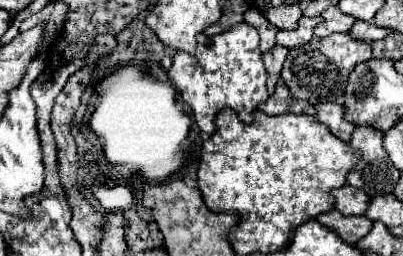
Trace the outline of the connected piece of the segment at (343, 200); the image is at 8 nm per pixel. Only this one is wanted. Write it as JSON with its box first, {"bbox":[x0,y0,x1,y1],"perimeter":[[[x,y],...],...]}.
{"bbox":[331,184,369,216],"perimeter":[[[343,184],[337,190],[331,190],[331,196],[335,198],[333,208],[345,216],[361,216],[369,202],[369,196],[363,190],[353,188],[349,184]]]}

